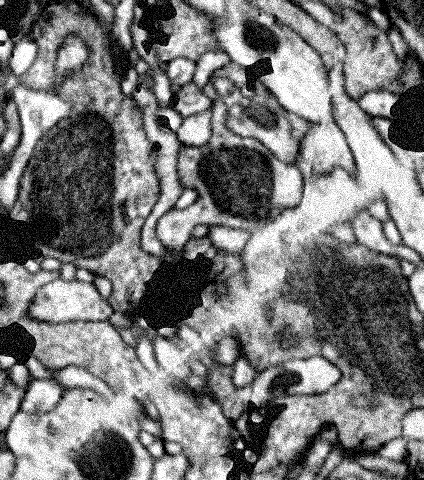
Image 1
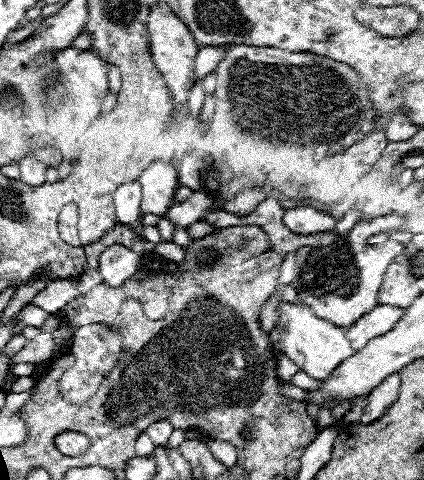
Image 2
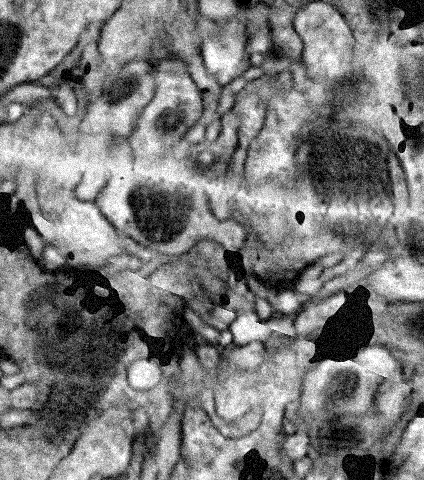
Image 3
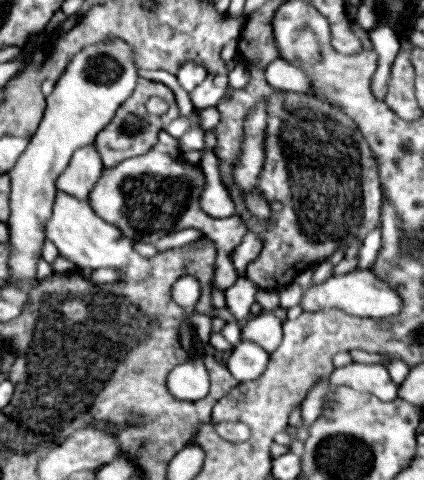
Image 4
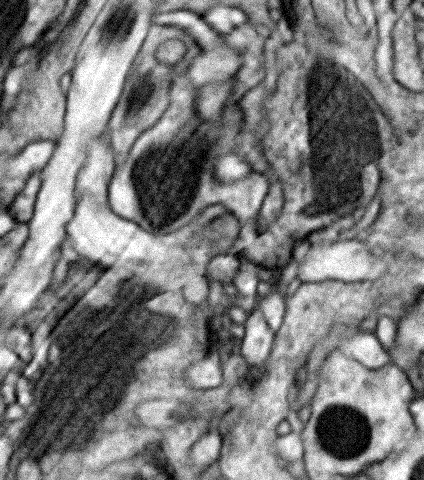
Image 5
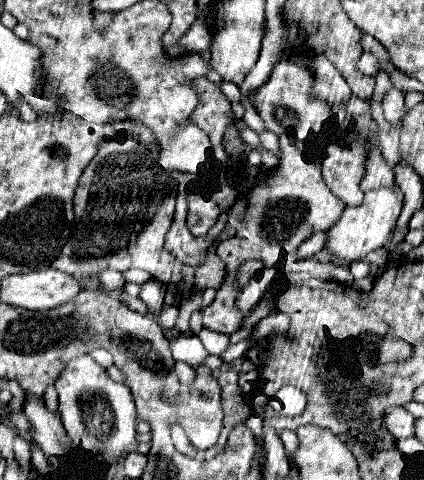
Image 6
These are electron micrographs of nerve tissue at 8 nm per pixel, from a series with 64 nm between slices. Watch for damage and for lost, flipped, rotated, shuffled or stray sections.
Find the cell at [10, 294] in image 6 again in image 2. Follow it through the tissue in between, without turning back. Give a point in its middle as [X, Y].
[173, 46]

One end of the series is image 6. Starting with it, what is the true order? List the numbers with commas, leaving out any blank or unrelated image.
6, 3, 2, 4, 5, 1

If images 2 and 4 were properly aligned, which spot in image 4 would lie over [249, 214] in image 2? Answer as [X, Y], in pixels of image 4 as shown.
[230, 252]

